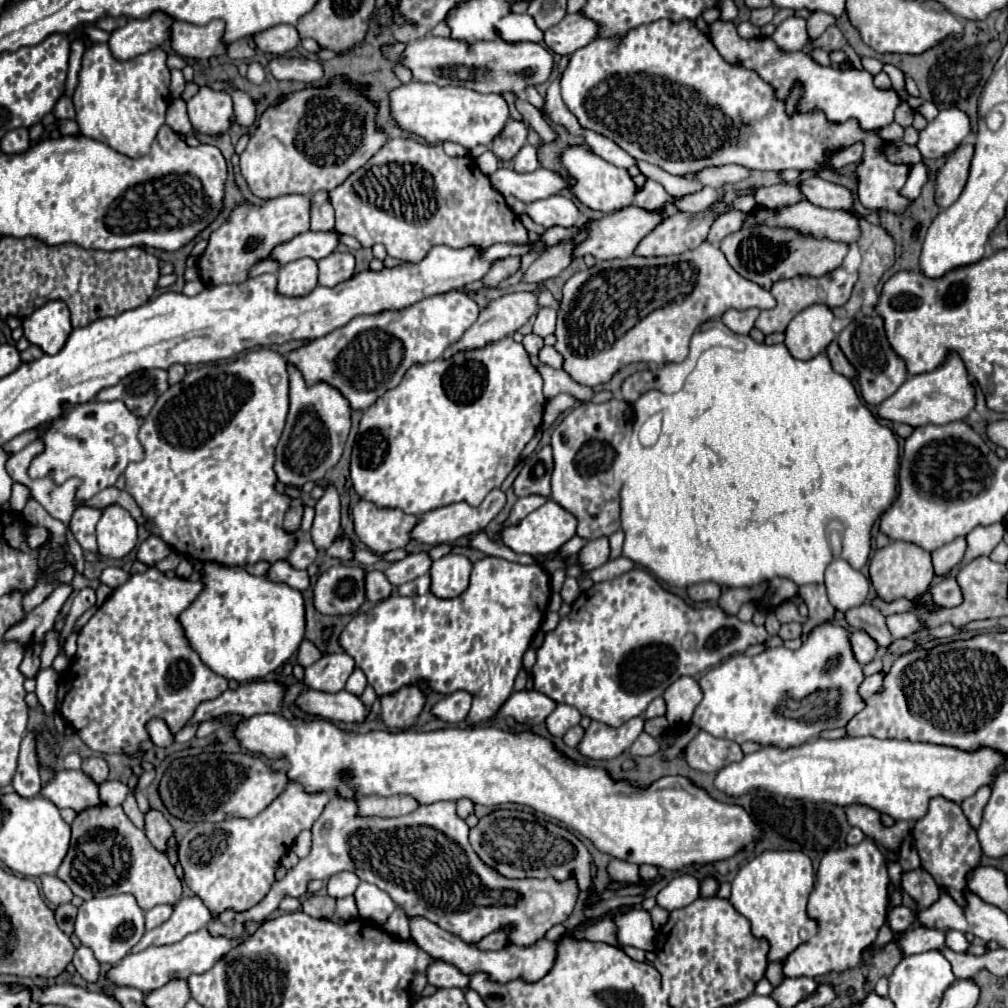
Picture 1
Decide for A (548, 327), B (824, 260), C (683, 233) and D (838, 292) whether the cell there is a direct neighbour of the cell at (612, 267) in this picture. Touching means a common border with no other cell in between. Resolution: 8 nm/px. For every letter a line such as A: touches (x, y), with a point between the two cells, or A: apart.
A: touches (555, 322)
B: touches (739, 273)
C: touches (669, 255)
D: touches (775, 302)

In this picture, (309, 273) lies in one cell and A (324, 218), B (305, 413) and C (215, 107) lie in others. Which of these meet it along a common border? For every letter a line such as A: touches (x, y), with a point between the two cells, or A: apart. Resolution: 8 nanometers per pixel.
A: apart
B: apart
C: apart

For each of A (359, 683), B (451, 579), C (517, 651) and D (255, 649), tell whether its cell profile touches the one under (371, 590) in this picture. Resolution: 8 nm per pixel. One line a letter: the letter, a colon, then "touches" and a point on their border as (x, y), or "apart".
A: apart
B: apart
C: touches (384, 598)
D: apart

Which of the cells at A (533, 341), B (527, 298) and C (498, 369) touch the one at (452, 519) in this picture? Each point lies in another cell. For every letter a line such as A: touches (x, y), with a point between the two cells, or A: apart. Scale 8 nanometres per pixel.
A: apart
B: apart
C: touches (461, 501)

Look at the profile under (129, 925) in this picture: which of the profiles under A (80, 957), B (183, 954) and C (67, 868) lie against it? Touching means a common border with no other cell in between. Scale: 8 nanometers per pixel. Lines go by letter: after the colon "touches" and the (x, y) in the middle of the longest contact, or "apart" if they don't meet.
A: touches (92, 953)
B: touches (122, 958)
C: touches (118, 894)

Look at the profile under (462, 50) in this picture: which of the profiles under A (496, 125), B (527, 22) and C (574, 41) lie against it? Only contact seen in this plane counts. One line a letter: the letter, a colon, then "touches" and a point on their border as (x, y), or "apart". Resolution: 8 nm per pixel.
A: touches (457, 86)
B: touches (519, 42)
C: touches (548, 47)

